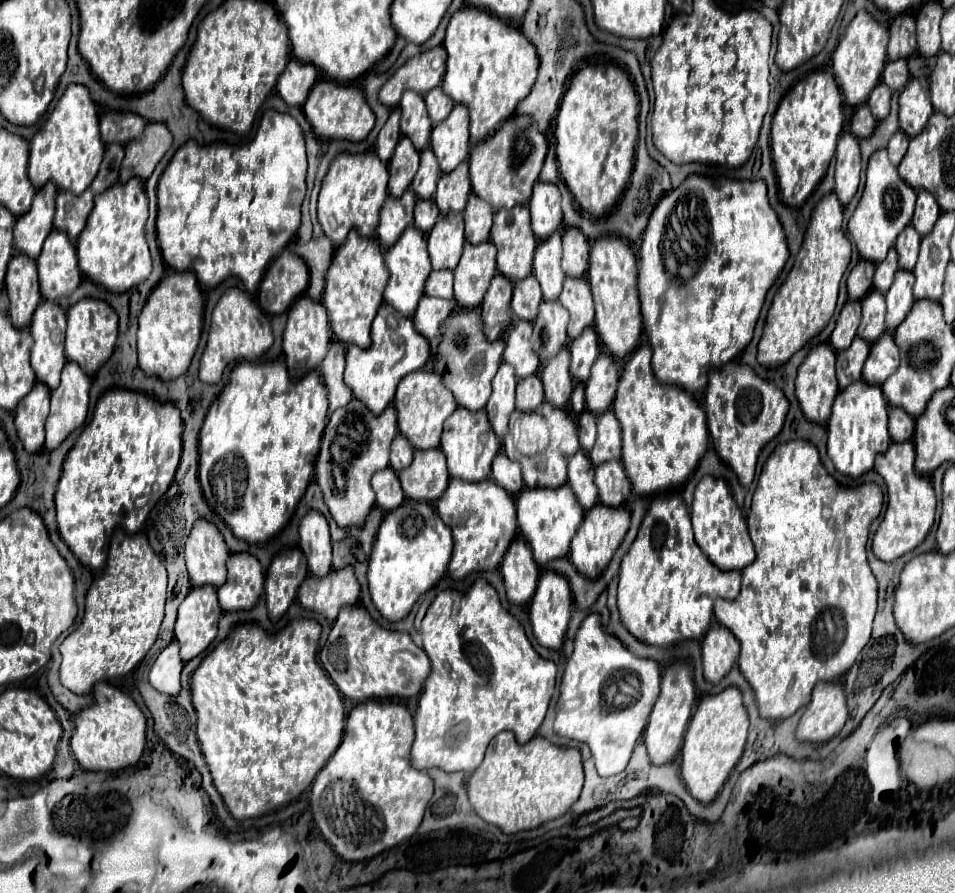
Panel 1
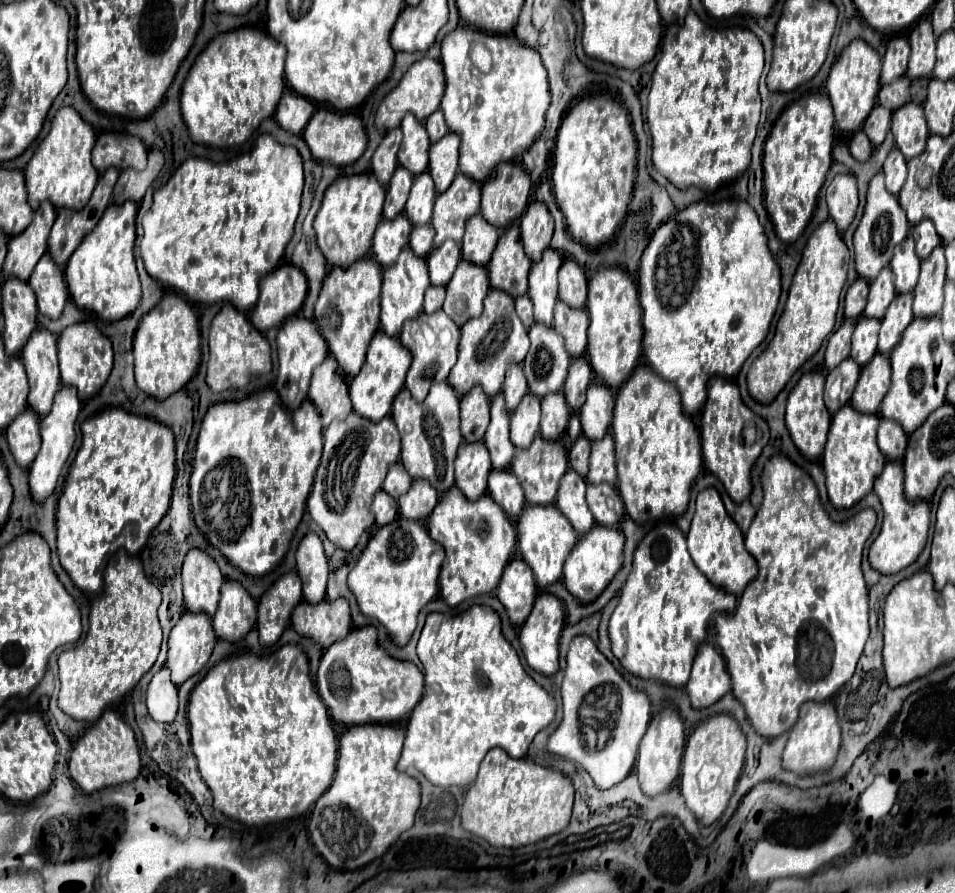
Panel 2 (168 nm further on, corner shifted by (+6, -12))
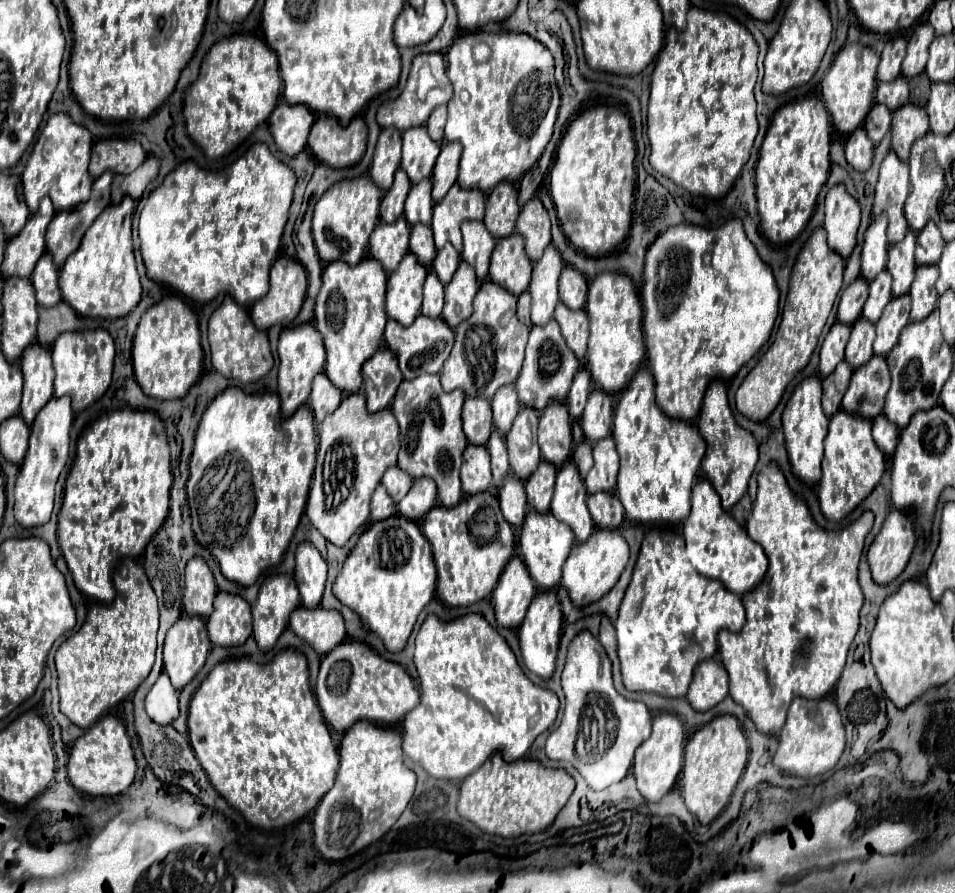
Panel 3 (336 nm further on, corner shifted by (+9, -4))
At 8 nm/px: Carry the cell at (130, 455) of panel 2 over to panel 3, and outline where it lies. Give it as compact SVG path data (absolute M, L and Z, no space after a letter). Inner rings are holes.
M121 408L121 410L113 410L105 416L101 416L97 422L93 422L85 432L83 436L79 438L77 442L77 458L75 458L75 464L67 476L67 482L65 482L65 496L63 496L63 506L61 506L61 512L59 512L59 528L57 528L57 538L59 538L59 548L63 552L63 558L67 562L67 568L71 570L73 574L73 582L75 586L103 602L103 604L111 604L111 600L115 600L115 586L111 584L111 576L117 568L117 562L121 558L137 558L145 552L145 546L151 542L151 538L155 536L155 532L159 530L159 526L165 522L167 514L169 514L169 490L171 490L171 484L173 484L173 472L171 472L171 462L169 462L169 444L167 444L167 434L165 434L165 424L161 422L161 418L155 414L155 412L149 412L149 410L135 410L135 408Z

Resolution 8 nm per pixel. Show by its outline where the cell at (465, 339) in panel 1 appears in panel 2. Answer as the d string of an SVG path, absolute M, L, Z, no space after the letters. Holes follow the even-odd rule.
M474 388L470 396L460 396L460 422L464 440L468 442L482 440L486 426L490 422L488 410L490 410L490 398L482 392L482 388Z

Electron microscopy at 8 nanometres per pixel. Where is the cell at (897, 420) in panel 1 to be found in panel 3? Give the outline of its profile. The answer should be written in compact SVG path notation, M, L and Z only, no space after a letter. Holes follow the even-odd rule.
M883 414L873 420L873 440L881 452L891 456L895 452L895 444L899 440L899 430L891 424Z

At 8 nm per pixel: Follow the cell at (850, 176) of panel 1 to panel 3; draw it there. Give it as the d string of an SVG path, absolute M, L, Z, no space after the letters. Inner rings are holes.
M839 184L829 190L825 200L825 222L827 244L847 260L857 244L857 230L861 222L859 202Z

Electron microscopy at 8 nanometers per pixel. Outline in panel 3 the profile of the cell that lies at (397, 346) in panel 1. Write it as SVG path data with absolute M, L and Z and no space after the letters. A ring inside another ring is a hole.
M389 348L375 352L363 366L363 392L367 396L369 412L389 408L401 380L403 376L395 364L395 354L391 354Z

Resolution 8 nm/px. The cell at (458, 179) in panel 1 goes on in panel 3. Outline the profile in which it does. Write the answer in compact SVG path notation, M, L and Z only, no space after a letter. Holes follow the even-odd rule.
M459 184L449 190L449 194L433 208L433 234L437 250L445 244L453 244L457 252L463 248L461 222L483 220L485 216L485 194L479 190L463 190Z

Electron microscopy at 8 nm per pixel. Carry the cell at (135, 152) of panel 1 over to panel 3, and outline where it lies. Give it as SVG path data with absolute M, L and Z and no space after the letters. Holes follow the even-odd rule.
M149 156L135 172L127 176L115 176L113 188L111 188L111 202L119 204L121 196L131 196L133 200L139 200L147 188L147 184L159 174L159 160L155 156Z

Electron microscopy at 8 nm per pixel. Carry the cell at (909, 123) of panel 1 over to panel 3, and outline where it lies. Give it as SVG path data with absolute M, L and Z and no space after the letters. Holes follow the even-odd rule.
M905 104L903 108L893 112L891 122L891 148L897 152L901 162L909 160L909 152L915 140L925 136L929 130L929 120L923 108Z

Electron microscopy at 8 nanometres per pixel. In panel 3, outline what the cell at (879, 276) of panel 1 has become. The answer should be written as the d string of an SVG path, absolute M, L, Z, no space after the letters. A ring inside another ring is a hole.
M883 270L873 282L869 282L869 298L865 302L863 316L871 322L877 322L883 308L887 306L887 302L891 298L893 298L893 294L891 294L891 274L887 270Z

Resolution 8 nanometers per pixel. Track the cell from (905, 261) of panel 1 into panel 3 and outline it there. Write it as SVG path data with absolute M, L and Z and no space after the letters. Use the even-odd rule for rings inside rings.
M909 230L903 240L889 248L887 270L893 276L893 296L903 296L909 292L915 276L915 234Z

